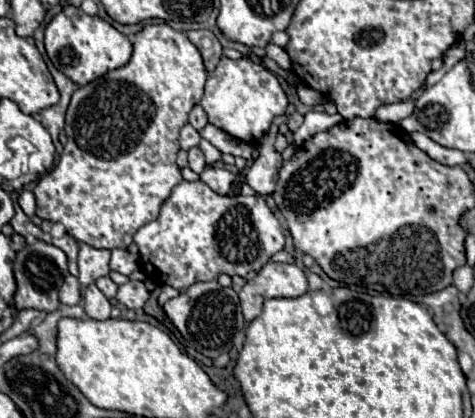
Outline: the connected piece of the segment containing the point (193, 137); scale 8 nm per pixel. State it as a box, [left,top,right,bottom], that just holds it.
[179,124,201,150]

